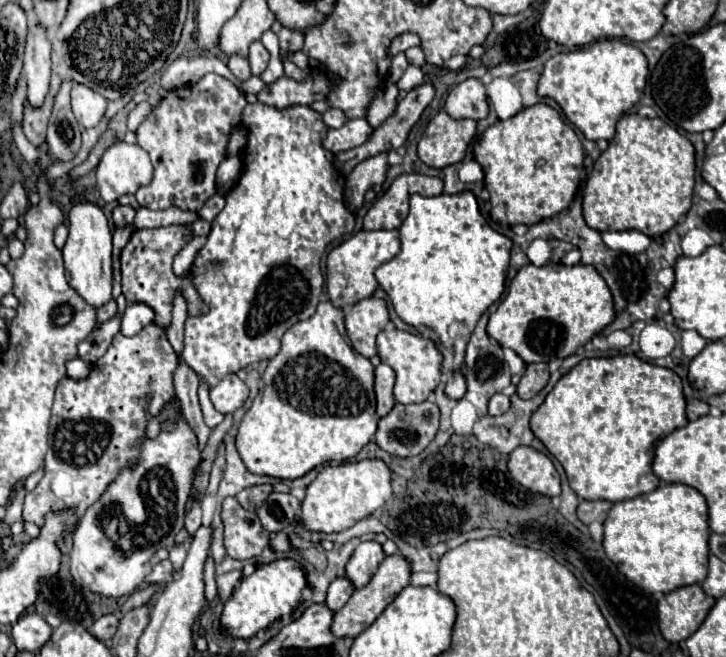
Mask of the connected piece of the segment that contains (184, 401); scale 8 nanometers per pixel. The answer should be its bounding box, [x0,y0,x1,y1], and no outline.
[174,364,212,450]

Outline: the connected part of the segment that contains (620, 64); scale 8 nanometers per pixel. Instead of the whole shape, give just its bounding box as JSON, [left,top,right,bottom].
[538,38,648,140]

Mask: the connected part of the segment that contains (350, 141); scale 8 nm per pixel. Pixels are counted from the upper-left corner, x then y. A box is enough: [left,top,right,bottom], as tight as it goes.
[322,118,372,154]

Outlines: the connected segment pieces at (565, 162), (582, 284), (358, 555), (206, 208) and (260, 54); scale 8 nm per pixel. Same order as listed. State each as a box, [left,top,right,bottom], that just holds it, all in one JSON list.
[[474,104,584,226],[486,264,614,364],[346,540,384,588],[198,194,224,222],[248,42,270,76]]

